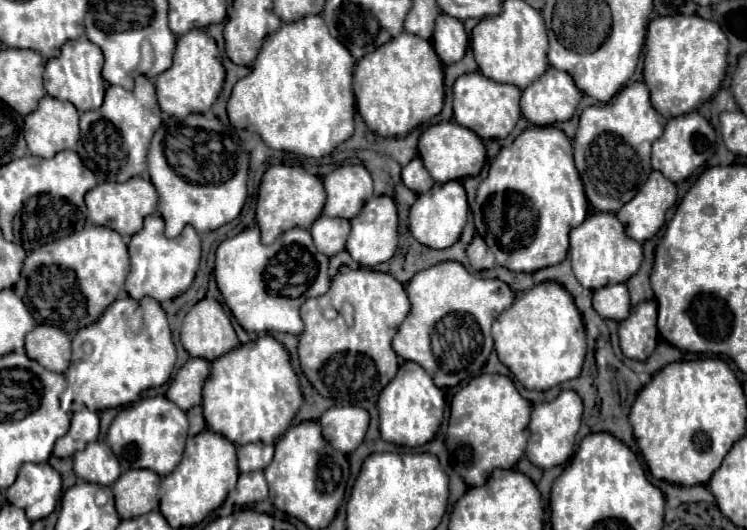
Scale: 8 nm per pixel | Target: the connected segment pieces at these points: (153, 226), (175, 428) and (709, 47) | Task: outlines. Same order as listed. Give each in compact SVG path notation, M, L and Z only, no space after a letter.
M157 214L147 216L143 230L139 230L131 242L129 242L129 258L131 258L131 270L125 280L125 290L131 298L141 300L143 296L151 296L157 302L165 302L171 298L177 298L183 294L199 268L199 258L201 258L201 238L195 232L195 228L187 226L181 236L175 240L163 236L163 218Z
M155 396L119 410L109 426L107 444L115 452L123 472L131 468L147 468L157 472L159 476L167 476L175 470L175 464L179 464L183 456L187 428L189 424L185 412L171 404L171 400L167 400L165 396Z
M661 16L649 22L647 28L647 40L645 40L645 68L643 78L645 84L651 90L651 104L655 104L655 110L663 118L675 118L683 116L687 112L697 110L701 104L705 104L721 86L725 72L727 72L727 36L723 36L723 30L717 22L705 20L701 16Z

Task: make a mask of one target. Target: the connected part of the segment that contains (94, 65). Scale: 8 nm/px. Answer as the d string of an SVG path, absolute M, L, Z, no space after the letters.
M87 38L69 40L61 48L61 56L47 60L45 90L53 98L75 104L79 112L95 110L99 108L99 104L103 104L103 96L105 96L105 80L101 76L101 68L103 68L103 52L97 44L91 44L91 40Z

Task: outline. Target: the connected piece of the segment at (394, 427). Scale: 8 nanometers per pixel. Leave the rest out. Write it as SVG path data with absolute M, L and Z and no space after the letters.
M403 362L399 366L399 372L387 388L379 394L377 400L377 409L379 412L379 432L381 438L387 442L393 442L397 446L409 446L417 448L433 440L437 434L443 414L445 412L445 397L443 390L435 388L431 376L419 368L419 364Z

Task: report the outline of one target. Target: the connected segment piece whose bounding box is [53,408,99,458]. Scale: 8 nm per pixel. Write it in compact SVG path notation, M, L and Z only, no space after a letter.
M81 408L71 416L71 428L65 436L55 442L53 456L69 458L77 450L83 450L89 442L95 442L99 436L99 416L89 408Z

